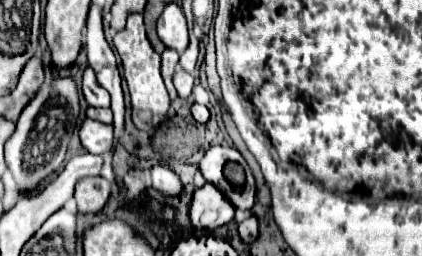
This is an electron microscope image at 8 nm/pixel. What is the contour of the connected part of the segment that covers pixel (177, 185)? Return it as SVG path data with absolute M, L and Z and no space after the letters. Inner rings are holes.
M152 166L152 186L164 196L180 196L182 192L180 178L164 166Z

